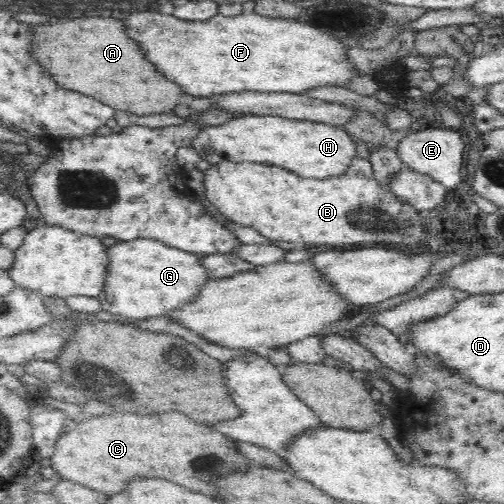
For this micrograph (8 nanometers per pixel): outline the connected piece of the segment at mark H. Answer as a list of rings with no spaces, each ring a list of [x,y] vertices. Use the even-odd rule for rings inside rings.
[[[244,114],[218,126],[208,125],[197,134],[193,147],[211,164],[222,160],[254,160],[287,169],[304,179],[342,178],[358,159],[356,142],[345,127],[282,116]]]

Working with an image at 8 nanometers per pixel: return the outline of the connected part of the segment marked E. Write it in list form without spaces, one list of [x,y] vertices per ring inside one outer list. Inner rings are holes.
[[[423,126],[415,132],[408,133],[404,140],[400,141],[397,154],[415,172],[432,178],[448,190],[456,190],[460,184],[464,184],[460,172],[462,172],[462,164],[464,164],[466,145],[458,130],[443,127],[433,129]]]

